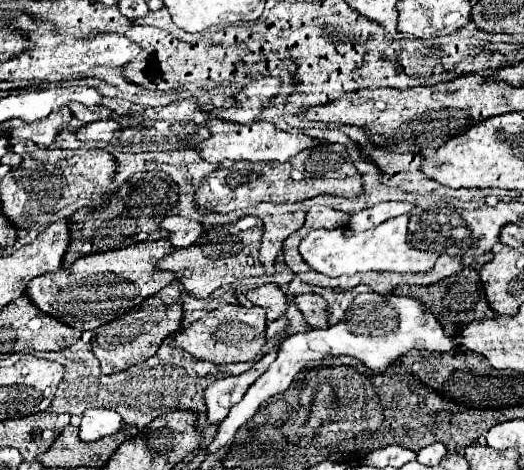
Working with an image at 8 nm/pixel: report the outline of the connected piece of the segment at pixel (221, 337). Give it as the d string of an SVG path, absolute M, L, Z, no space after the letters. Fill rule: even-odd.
M221 304L219 308L207 312L201 320L193 322L189 328L179 330L173 336L173 348L191 354L197 360L207 360L217 366L231 362L253 360L265 344L265 312L259 306L237 306Z

